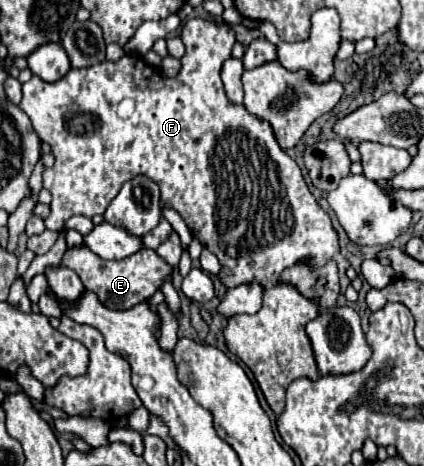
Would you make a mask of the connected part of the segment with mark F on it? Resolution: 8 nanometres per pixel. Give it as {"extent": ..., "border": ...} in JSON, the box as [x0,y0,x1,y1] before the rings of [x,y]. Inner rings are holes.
{"extent":[18,18,340,288],"border":[[[192,18],[184,24],[184,30],[182,30],[182,40],[184,40],[184,46],[186,46],[186,56],[182,58],[182,70],[178,76],[174,78],[168,78],[168,76],[162,76],[158,74],[154,68],[146,66],[142,62],[142,58],[136,58],[136,56],[130,56],[130,54],[124,54],[120,60],[116,62],[100,62],[96,66],[88,66],[88,68],[72,68],[66,76],[62,76],[60,80],[56,82],[44,82],[42,78],[38,78],[36,74],[22,84],[22,102],[18,104],[32,120],[32,128],[34,132],[38,134],[38,138],[42,142],[48,142],[52,146],[52,154],[56,158],[54,166],[52,168],[46,168],[42,172],[42,178],[44,178],[44,188],[52,194],[52,212],[50,216],[44,220],[46,222],[46,228],[48,230],[56,230],[56,232],[62,232],[64,230],[64,222],[72,216],[96,216],[96,214],[104,214],[108,204],[116,198],[116,194],[120,192],[122,184],[134,176],[148,176],[152,178],[158,186],[160,186],[160,192],[162,192],[162,204],[166,206],[172,206],[174,210],[178,210],[178,214],[186,220],[188,228],[196,232],[196,238],[200,238],[200,242],[204,246],[208,246],[222,262],[222,270],[220,270],[220,278],[224,282],[226,288],[234,288],[234,286],[240,286],[240,284],[248,284],[248,282],[260,282],[264,288],[272,288],[278,284],[278,278],[280,274],[290,268],[290,266],[296,266],[300,262],[312,266],[312,268],[322,268],[326,262],[330,262],[336,252],[340,252],[340,244],[338,244],[338,234],[330,222],[330,216],[318,206],[318,202],[314,200],[314,196],[310,194],[304,178],[302,178],[302,172],[298,168],[298,164],[284,152],[280,150],[276,138],[272,138],[272,128],[268,126],[268,122],[260,122],[258,118],[252,118],[252,114],[248,114],[248,110],[244,110],[244,106],[236,106],[232,102],[228,102],[226,94],[224,94],[224,84],[220,80],[220,70],[222,70],[222,64],[226,62],[226,58],[230,56],[232,52],[232,46],[234,46],[234,32],[226,26],[226,24],[214,24],[214,22],[206,22],[206,20],[200,20],[200,18]],[[124,100],[132,100],[134,108],[128,108],[128,102]]]}

